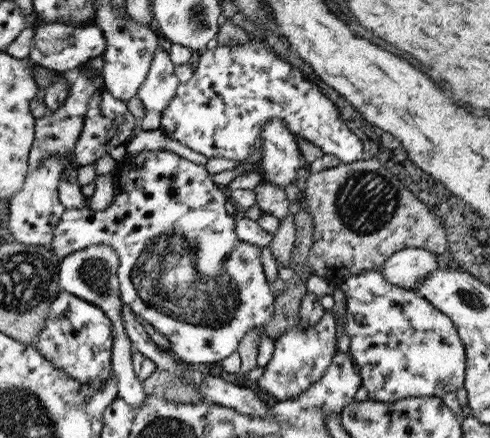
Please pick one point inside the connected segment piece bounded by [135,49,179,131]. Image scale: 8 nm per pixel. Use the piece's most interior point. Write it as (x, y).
(156, 90)

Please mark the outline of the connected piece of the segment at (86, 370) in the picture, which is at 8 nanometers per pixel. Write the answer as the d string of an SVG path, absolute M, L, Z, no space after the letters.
M58 291L51 301L45 326L38 332L38 339L29 342L35 352L44 356L55 368L63 369L82 385L100 389L110 373L112 322L99 307L67 292Z

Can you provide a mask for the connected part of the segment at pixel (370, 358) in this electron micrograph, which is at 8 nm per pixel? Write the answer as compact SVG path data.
M381 267L379 269L369 269L348 276L338 286L344 292L345 296L346 309L343 317L344 329L347 336L349 336L348 351L352 354L352 359L354 360L354 364L358 367L358 373L360 374L360 386L365 388L368 399L384 403L419 396L442 398L449 392L455 392L464 383L464 360L466 359L466 354L453 321L449 319L446 314L443 314L439 309L436 309L431 303L427 302L427 300L417 294L417 292L408 291L407 289L399 288L399 286L386 283L382 277L380 269Z

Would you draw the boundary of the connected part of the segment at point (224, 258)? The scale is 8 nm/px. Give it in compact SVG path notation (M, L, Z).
M140 150L136 155L126 154L120 167L116 167L111 171L113 198L111 204L105 210L90 210L88 207L81 209L67 209L60 216L56 228L53 228L52 239L48 248L59 259L85 248L93 244L108 244L118 256L118 267L116 275L118 278L118 290L120 291L120 300L129 305L129 308L142 318L149 326L152 326L161 336L164 336L169 342L171 355L181 364L199 370L204 365L211 365L223 360L225 356L229 356L231 352L235 352L239 341L248 331L261 328L262 324L273 312L273 301L275 292L267 281L266 274L260 261L261 249L254 244L240 241L234 231L236 218L227 216L225 212L225 195L219 189L207 173L205 167L195 164L190 160L177 156L174 152L166 150Z

